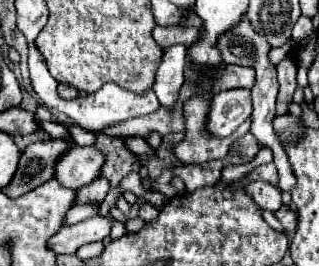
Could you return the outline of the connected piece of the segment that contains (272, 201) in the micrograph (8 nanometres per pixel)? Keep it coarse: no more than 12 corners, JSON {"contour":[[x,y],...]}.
{"contour":[[252,182],[248,192],[264,210],[282,208],[278,186]]}

